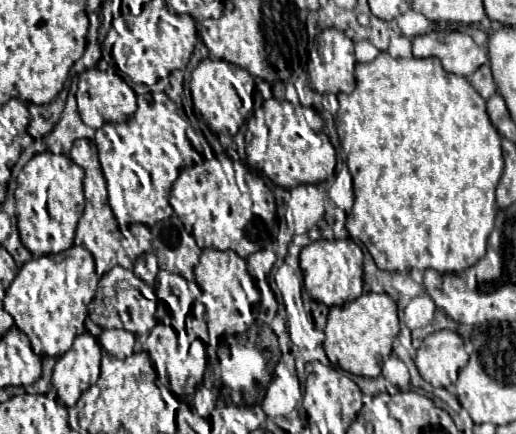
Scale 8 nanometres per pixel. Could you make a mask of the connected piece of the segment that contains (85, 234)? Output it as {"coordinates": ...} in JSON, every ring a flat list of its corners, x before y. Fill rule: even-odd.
{"coordinates":[[80,138,78,142,74,142,72,150,70,150,70,158,80,166,84,168,86,172,86,178,83,181,84,196,86,196,86,208,84,208,84,214,78,222,74,244,80,246,86,246,92,254,94,254,94,262,96,266,96,274,102,276,104,272,108,272,112,266,120,265,126,269,133,269,135,256,145,253,140,248,140,240,138,240,138,226,146,226,144,224,135,224,129,227,129,230,123,230,121,232,117,224,112,210,110,210,110,204,108,204,108,192,106,192,106,180,102,176,102,170,100,170,100,160,98,160,98,152,96,152,96,146,94,142,86,140,86,138]]}

